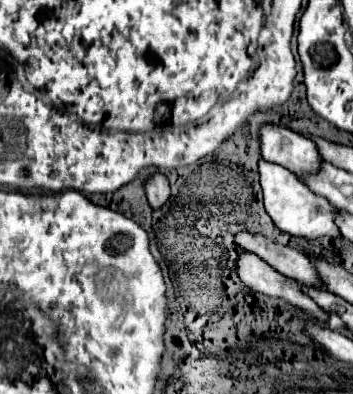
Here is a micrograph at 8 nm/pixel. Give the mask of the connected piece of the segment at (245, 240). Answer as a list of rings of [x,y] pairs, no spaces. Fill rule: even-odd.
[[[236,232],[234,242],[246,252],[256,254],[264,262],[268,262],[274,270],[278,270],[280,274],[292,280],[304,282],[308,286],[324,286],[318,280],[318,274],[314,272],[314,266],[310,264],[310,260],[302,252],[290,246],[282,246],[264,234],[252,234],[252,232]]]

